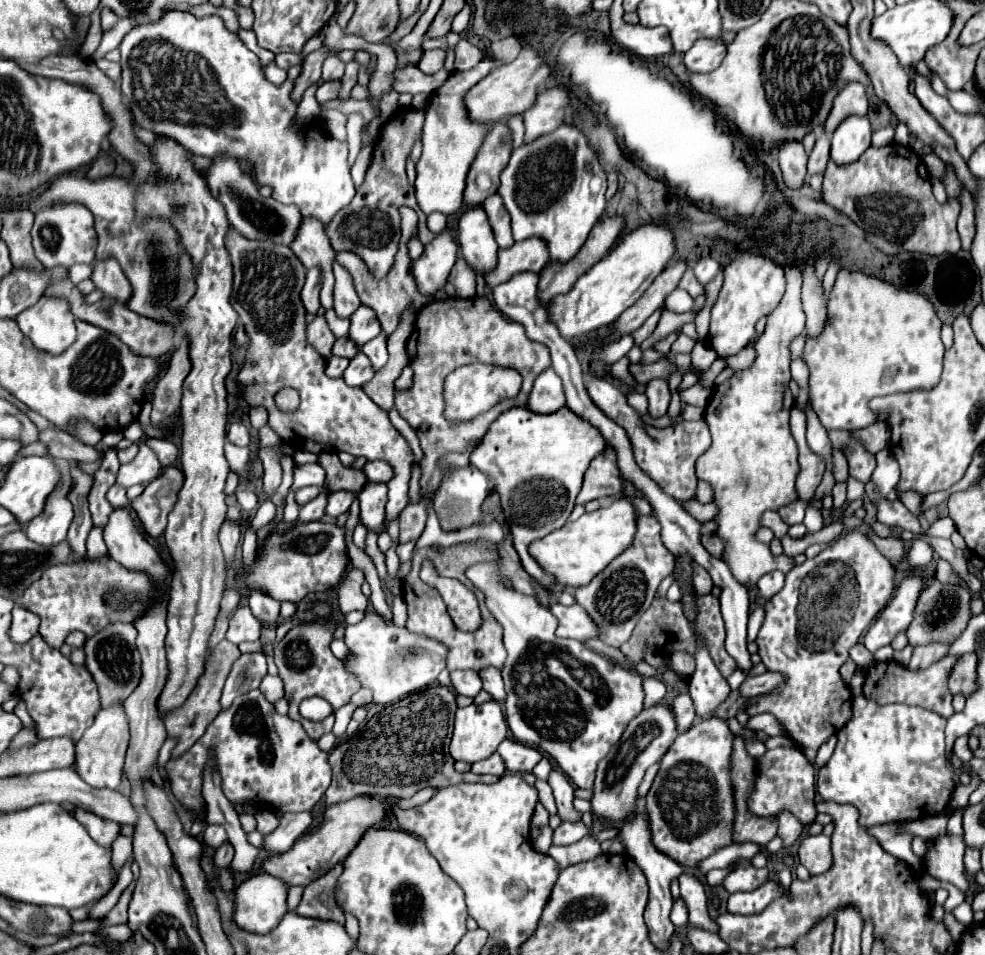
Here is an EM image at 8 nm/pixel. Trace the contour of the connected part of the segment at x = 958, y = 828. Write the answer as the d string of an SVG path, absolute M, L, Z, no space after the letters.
M962 809L950 811L950 817L948 817L948 833L950 835L960 835L962 833Z

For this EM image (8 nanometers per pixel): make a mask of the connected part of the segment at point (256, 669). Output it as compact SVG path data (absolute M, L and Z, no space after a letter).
M264 651L240 655L240 659L234 663L234 667L226 679L226 685L224 685L224 693L220 699L222 711L226 711L238 695L258 689L260 679L264 679L266 673L268 673L268 665L266 665Z

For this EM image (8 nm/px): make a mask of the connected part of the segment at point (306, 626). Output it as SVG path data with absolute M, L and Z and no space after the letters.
M334 617L328 619L314 619L314 621L302 621L296 627L292 627L276 645L274 645L274 661L278 667L278 675L284 681L284 691L286 691L286 701L290 703L290 711L288 717L302 723L302 727L306 729L306 733L318 741L324 733L332 731L334 725L334 713L330 713L324 721L308 721L298 713L298 705L302 699L306 697L322 697L332 705L332 711L340 709L342 705L346 705L350 701L350 697L360 689L358 681L346 673L344 663L340 659L334 657L334 653L330 651L330 641L334 637L334 631L338 627L338 621Z

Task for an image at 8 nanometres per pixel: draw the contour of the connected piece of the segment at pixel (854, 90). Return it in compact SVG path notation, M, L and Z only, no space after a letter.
M860 83L846 85L838 97L834 99L834 107L824 123L824 131L832 135L832 131L848 117L848 115L866 115L868 113L868 97L866 89Z

